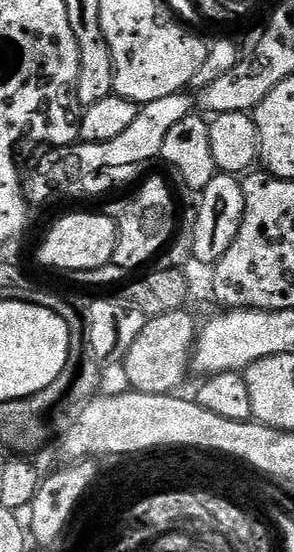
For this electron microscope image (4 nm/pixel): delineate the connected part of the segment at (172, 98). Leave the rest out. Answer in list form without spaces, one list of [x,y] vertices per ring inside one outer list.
[[[182,91],[174,95],[168,95],[165,98],[152,100],[150,103],[141,106],[139,116],[134,119],[134,123],[130,125],[129,130],[125,130],[115,139],[110,139],[107,143],[90,144],[88,142],[79,142],[71,146],[65,153],[60,155],[59,150],[52,149],[48,151],[38,163],[28,181],[30,187],[27,186],[26,193],[29,200],[35,204],[46,200],[50,196],[60,194],[60,185],[64,185],[68,179],[72,179],[74,173],[92,173],[94,169],[100,167],[117,166],[124,170],[124,163],[132,163],[134,166],[140,167],[144,163],[159,158],[162,145],[165,142],[166,134],[179,119],[191,116],[196,109],[196,99],[193,94]]]

